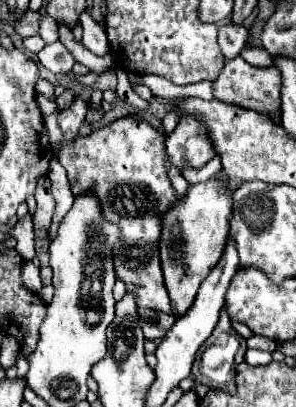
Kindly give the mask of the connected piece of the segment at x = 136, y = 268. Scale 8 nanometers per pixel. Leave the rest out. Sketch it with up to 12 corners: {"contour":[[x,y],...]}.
{"contour":[[122,117],[57,155],[119,227],[115,275],[171,313],[159,219],[179,199],[163,135]]}

